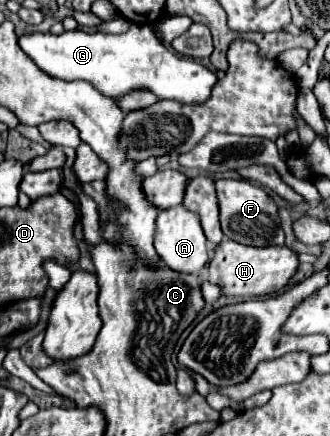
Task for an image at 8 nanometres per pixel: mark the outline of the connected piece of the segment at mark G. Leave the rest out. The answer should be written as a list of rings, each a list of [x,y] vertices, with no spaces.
[[[132,23],[122,35],[110,33],[86,33],[82,29],[64,31],[62,35],[34,33],[18,39],[22,51],[54,79],[82,79],[94,85],[102,95],[110,99],[124,97],[138,89],[148,89],[158,99],[172,99],[182,105],[206,103],[212,95],[218,77],[214,71],[186,57],[176,57],[168,51],[150,25]]]

